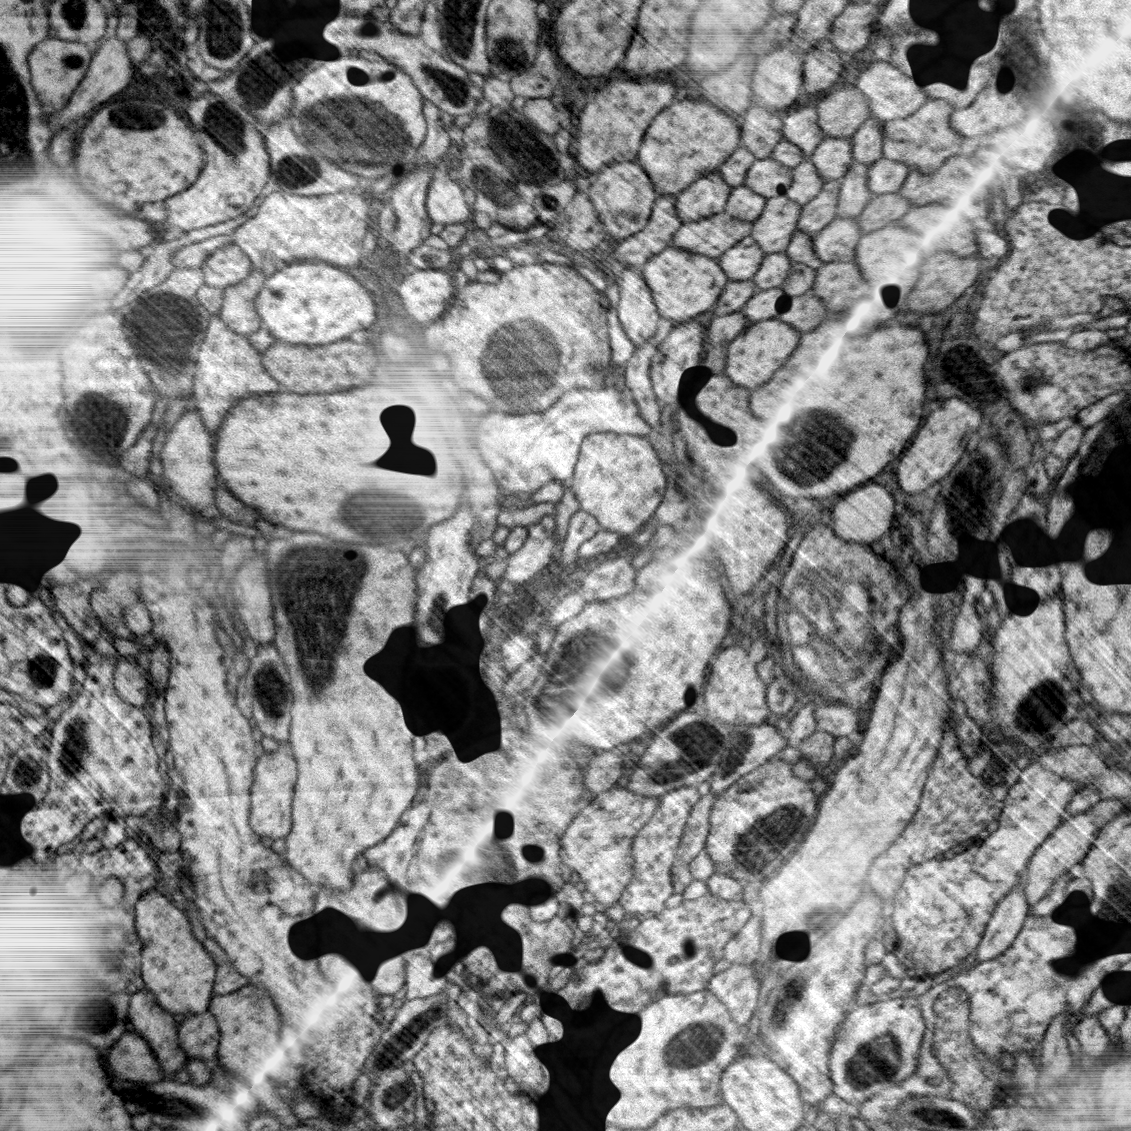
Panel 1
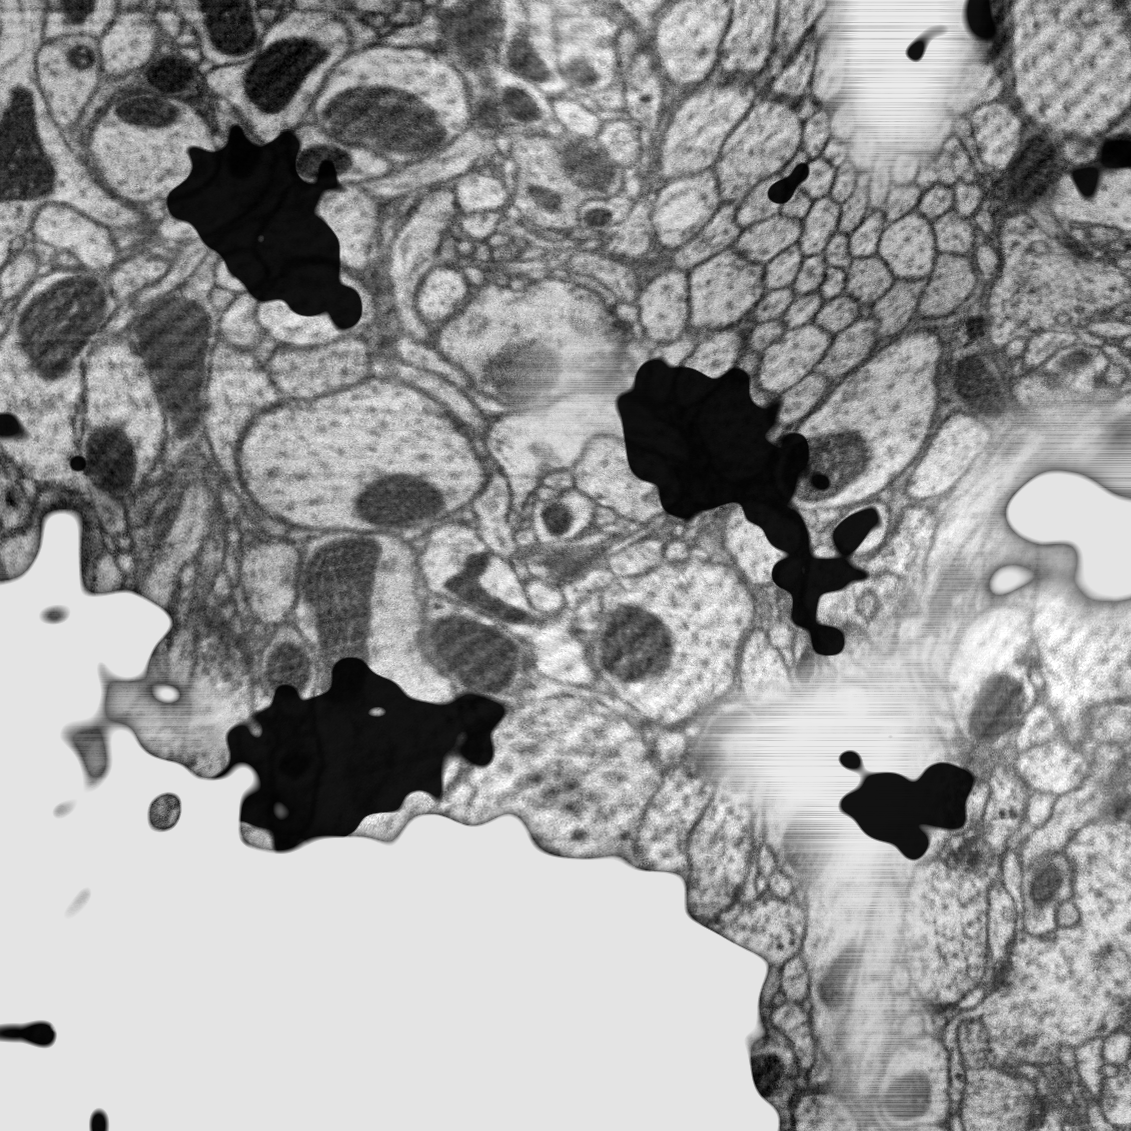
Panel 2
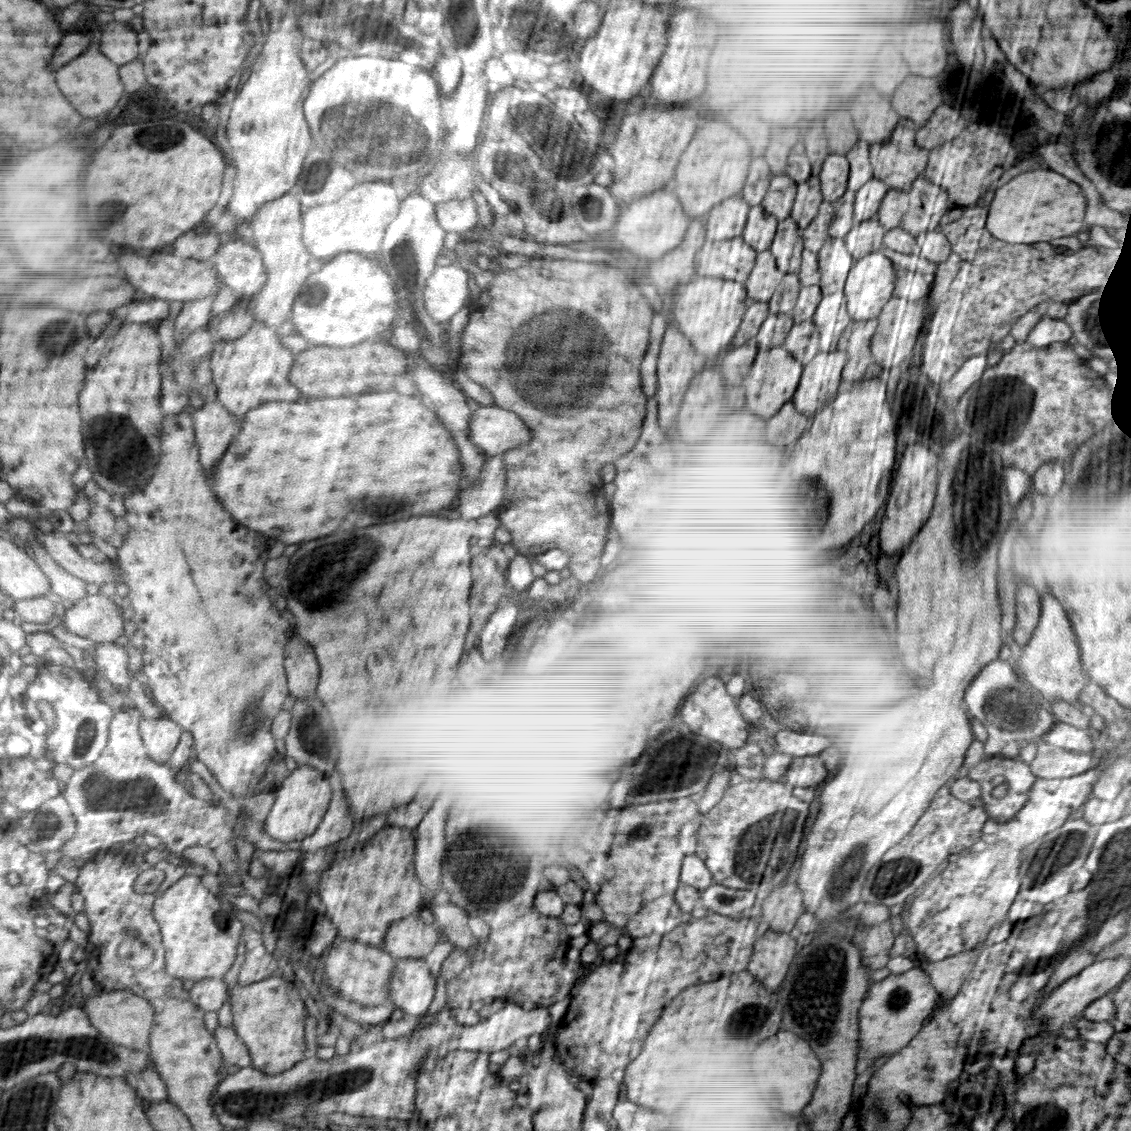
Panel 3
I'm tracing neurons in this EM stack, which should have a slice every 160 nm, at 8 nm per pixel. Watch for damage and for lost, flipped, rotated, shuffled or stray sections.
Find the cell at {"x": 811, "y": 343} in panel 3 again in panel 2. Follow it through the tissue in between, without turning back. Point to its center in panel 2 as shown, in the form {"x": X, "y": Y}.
{"x": 838, "y": 314}

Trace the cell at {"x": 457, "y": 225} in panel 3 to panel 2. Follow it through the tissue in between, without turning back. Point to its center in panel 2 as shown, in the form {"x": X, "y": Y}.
{"x": 476, "y": 193}

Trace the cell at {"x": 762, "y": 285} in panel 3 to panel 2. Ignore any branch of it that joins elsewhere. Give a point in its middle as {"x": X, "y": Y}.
{"x": 781, "y": 270}

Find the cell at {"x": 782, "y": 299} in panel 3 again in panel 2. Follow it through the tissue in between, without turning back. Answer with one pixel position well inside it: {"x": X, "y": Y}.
{"x": 810, "y": 278}

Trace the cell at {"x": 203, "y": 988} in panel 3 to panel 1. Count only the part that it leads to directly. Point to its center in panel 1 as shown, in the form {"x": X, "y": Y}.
{"x": 199, "y": 1033}

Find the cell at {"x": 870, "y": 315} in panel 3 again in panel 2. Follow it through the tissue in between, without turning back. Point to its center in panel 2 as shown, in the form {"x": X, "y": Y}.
{"x": 909, "y": 243}

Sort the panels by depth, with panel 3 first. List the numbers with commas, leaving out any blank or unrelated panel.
3, 1, 2

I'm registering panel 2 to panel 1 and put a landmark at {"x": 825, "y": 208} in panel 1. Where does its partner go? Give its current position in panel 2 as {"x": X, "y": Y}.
{"x": 855, "y": 212}

